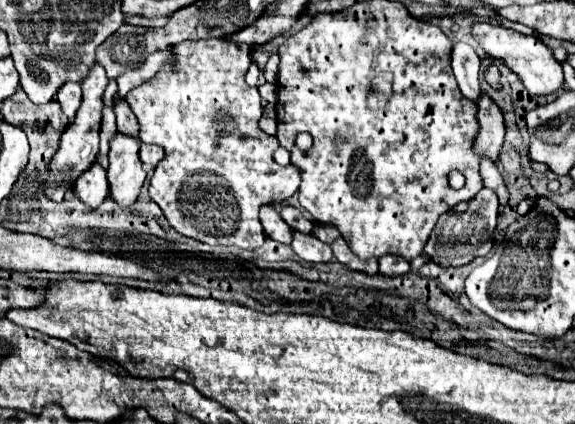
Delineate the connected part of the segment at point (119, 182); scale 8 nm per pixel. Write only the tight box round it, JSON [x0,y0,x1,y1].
[109,134,145,206]

